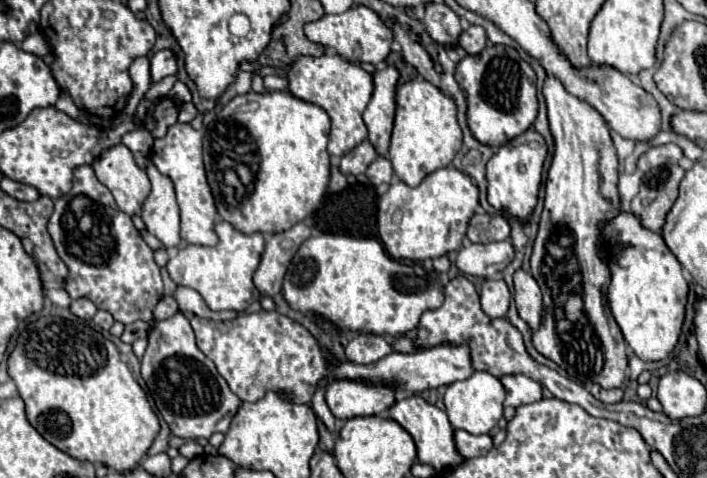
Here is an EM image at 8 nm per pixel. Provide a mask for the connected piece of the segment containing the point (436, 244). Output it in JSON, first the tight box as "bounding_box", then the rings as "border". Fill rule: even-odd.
{"bounding_box":[378,166,478,260],"border":[[[446,166],[426,176],[422,184],[416,188],[404,182],[392,182],[388,192],[380,198],[378,232],[392,258],[408,258],[408,260],[440,258],[444,254],[450,254],[462,248],[462,238],[466,236],[466,228],[470,218],[474,216],[476,206],[478,206],[478,186],[472,182],[472,178],[466,176],[462,170]]]}

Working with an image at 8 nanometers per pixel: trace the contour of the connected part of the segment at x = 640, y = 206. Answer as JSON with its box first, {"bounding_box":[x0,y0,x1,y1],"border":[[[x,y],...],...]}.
{"bounding_box":[630,164,684,232],"border":[[[668,164],[664,170],[644,174],[638,196],[632,200],[630,210],[642,218],[642,224],[652,232],[662,232],[666,214],[678,198],[678,184],[684,170],[678,164]]]}

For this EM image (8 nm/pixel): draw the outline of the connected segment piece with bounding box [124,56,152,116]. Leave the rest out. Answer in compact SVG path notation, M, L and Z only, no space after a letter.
M146 56L134 60L134 64L130 66L130 78L134 82L134 90L132 90L130 98L128 98L128 104L126 104L124 112L132 116L136 112L138 102L144 98L144 94L148 92L148 88L152 84L152 78L150 78L150 60Z

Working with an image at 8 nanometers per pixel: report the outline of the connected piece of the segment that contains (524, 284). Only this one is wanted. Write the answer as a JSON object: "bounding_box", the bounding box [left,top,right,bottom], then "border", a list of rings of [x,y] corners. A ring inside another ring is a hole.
{"bounding_box":[512,270,542,330],"border":[[[516,270],[512,278],[514,278],[514,302],[518,308],[518,314],[522,320],[528,322],[532,330],[536,330],[540,326],[540,312],[542,312],[540,286],[524,270]]]}

